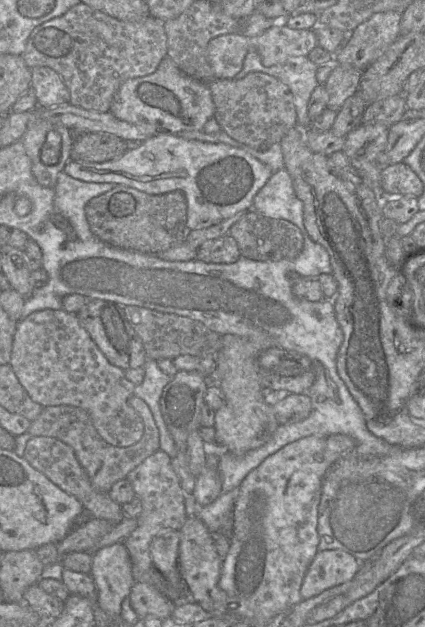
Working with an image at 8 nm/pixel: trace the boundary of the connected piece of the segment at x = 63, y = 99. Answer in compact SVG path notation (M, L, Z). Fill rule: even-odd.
M32 68L30 85L35 94L37 106L40 108L66 105L70 101L69 91L63 80L51 68Z

